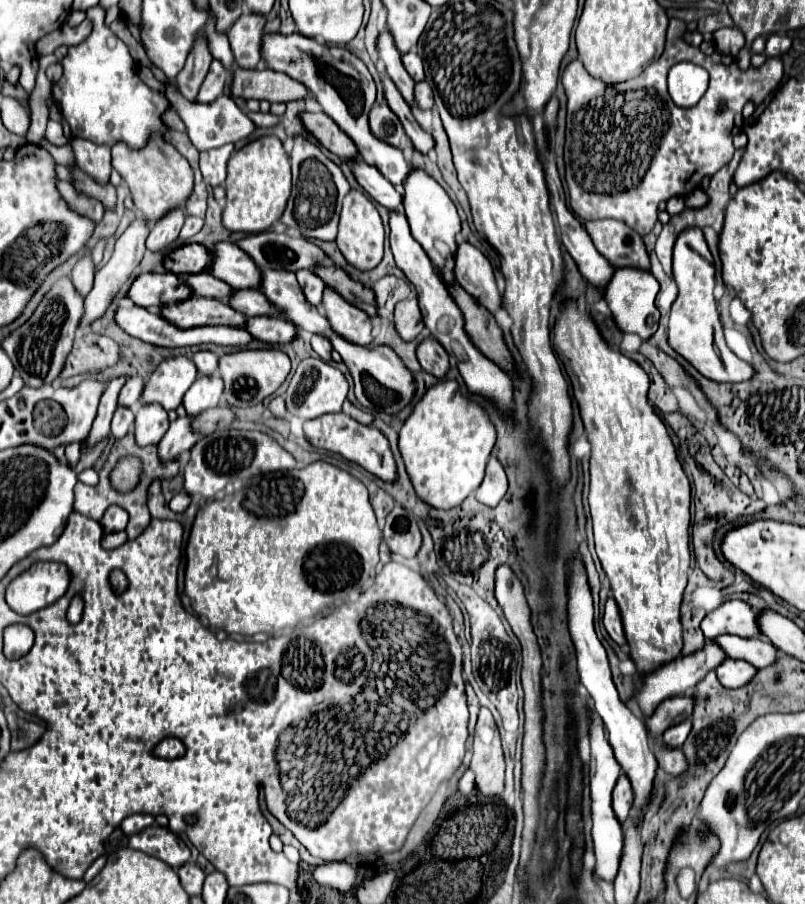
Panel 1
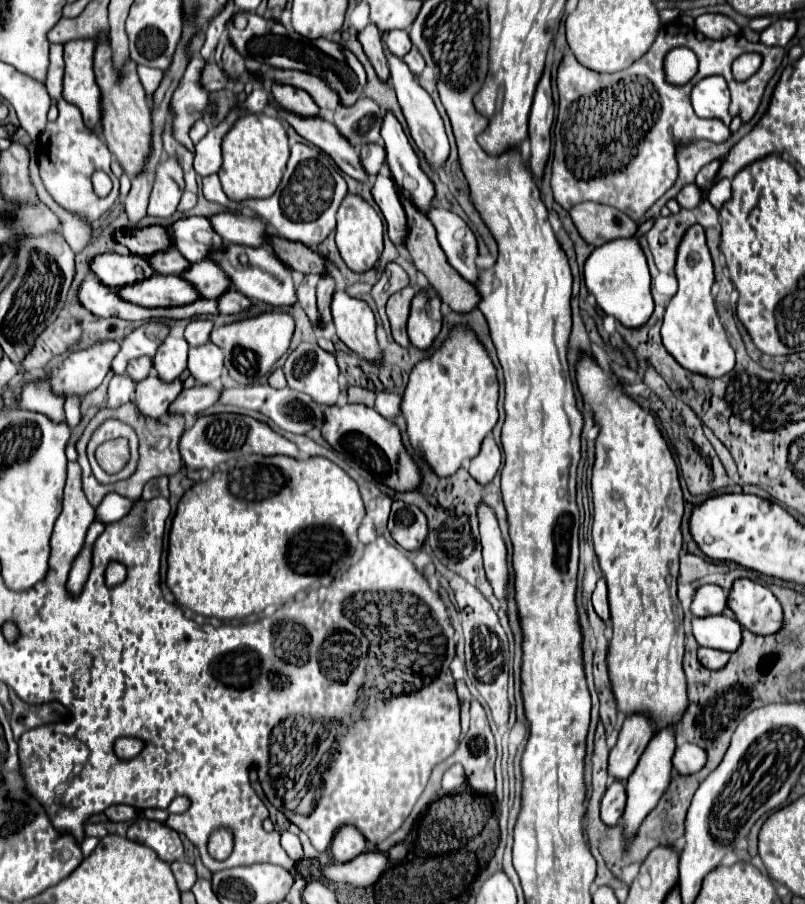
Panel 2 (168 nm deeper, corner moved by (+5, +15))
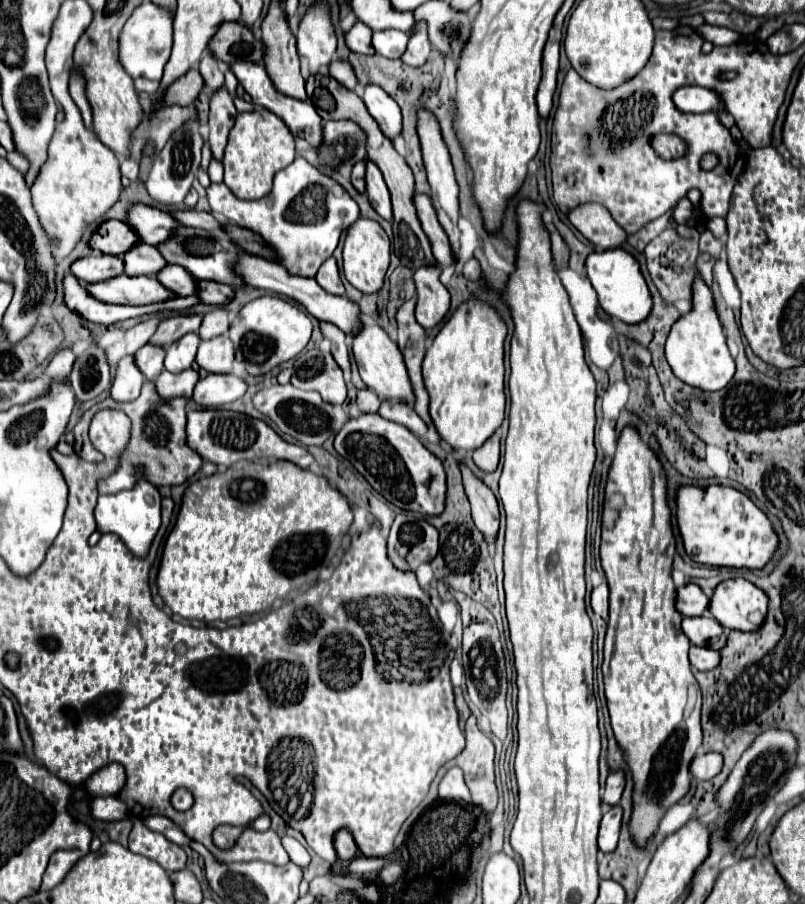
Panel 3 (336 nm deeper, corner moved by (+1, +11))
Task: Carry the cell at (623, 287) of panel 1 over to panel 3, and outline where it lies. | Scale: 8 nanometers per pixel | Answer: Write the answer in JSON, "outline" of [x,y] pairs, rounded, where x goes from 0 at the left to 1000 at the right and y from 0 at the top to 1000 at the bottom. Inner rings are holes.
{"outline":[[[761,274],[761,277],[734,279],[727,288],[727,299],[744,327],[744,338],[759,352],[774,354],[779,358],[791,358],[804,350],[804,345],[809,345],[809,325],[794,299],[794,290],[776,277]]]}

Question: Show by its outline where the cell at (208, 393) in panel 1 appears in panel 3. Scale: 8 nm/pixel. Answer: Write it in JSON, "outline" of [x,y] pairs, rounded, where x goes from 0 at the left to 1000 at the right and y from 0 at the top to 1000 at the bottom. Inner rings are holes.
{"outline":[[[280,369],[267,372],[265,376],[252,376],[245,389],[245,403],[257,412],[287,412],[289,398],[289,378]]]}

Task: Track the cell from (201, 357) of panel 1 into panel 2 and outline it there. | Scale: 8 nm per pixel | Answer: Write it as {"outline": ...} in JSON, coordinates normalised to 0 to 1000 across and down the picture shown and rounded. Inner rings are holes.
{"outline":[[[240,354],[235,356],[235,361],[230,363],[230,376],[235,378],[235,383],[250,383],[260,378],[260,369],[262,369],[265,358],[260,354]]]}

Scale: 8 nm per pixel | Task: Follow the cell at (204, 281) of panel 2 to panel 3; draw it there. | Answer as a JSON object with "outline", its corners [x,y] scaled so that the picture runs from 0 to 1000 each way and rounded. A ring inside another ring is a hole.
{"outline":[[[207,292],[207,296],[200,296],[200,301],[195,303],[195,312],[205,319],[210,319],[217,327],[237,327],[245,325],[245,316],[242,316],[242,308],[230,301],[222,294],[212,294]]]}

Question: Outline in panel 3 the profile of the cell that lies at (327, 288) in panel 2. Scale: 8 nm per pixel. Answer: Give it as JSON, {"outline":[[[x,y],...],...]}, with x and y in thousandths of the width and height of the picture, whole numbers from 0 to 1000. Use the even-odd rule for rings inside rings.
{"outline":[[[409,285],[409,288],[404,288],[399,292],[391,310],[394,310],[394,314],[401,321],[406,321],[411,325],[419,325],[419,327],[429,325],[429,319],[426,319],[426,312],[421,308],[421,299],[419,299],[419,288],[416,285]]]}

